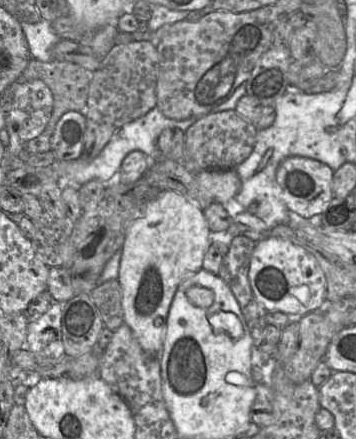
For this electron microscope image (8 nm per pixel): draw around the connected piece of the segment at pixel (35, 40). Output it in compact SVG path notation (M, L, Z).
M20 18L19 22L27 39L31 57L42 62L52 61L52 48L61 38L53 30L51 22L43 18L32 24Z

